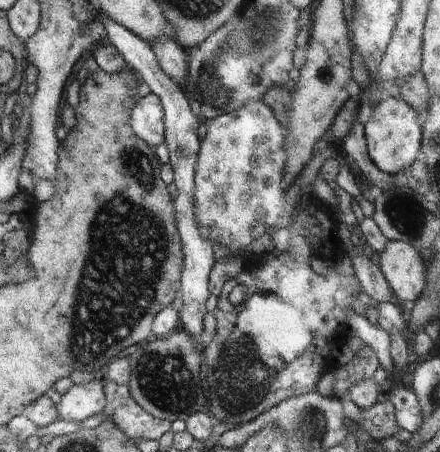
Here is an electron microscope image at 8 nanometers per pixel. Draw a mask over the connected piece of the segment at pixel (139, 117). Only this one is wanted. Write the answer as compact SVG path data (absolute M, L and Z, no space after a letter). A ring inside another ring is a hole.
M152 93L142 97L133 109L133 130L152 147L164 144L164 112L160 98Z

